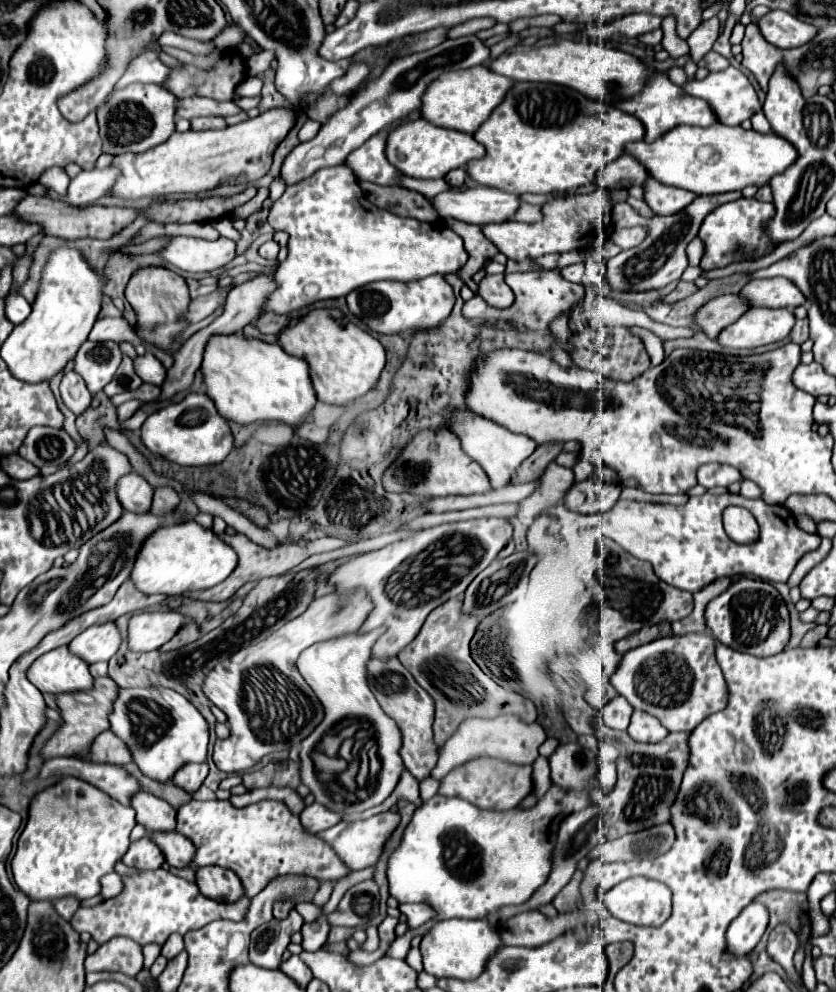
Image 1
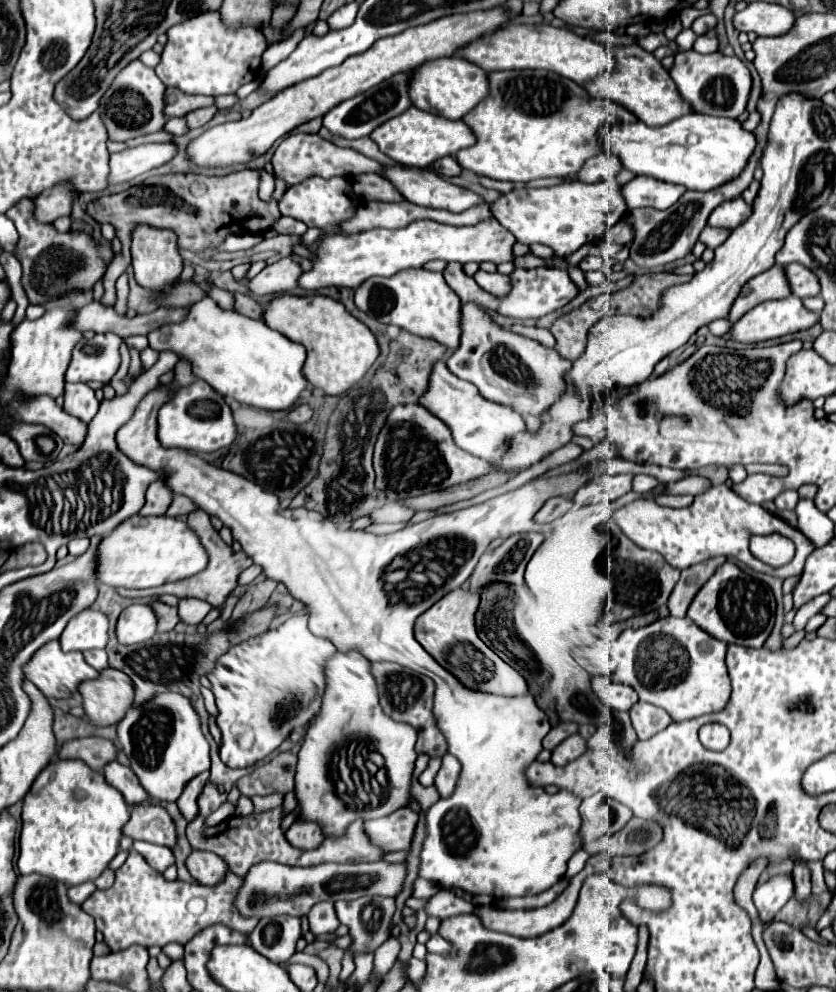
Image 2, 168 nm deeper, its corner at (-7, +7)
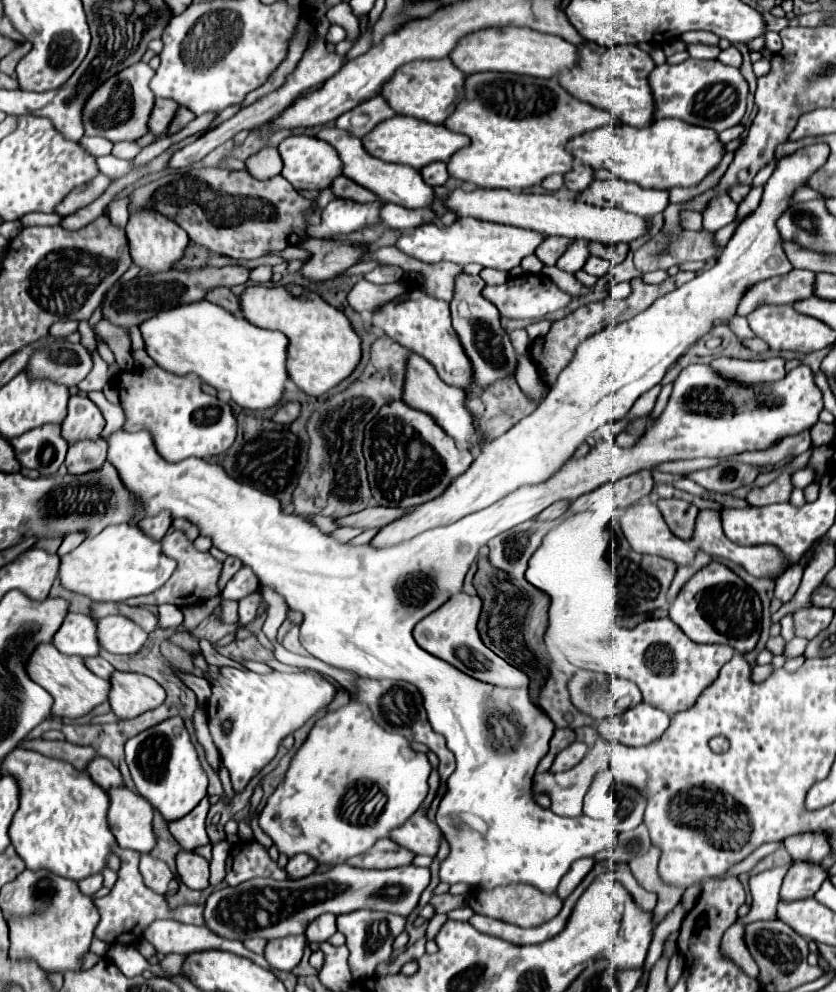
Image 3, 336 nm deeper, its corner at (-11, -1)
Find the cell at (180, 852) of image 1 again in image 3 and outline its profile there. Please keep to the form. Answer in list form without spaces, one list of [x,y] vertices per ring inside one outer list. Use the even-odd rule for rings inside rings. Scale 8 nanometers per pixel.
[[[122,787],[110,789],[110,811],[108,823],[116,837],[118,847],[148,853],[156,847],[158,835],[152,827],[154,807],[148,799]]]

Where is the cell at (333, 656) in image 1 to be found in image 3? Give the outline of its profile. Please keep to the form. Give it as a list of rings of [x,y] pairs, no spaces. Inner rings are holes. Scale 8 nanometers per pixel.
[[[314,657],[306,659],[310,663],[308,667],[318,669],[330,675],[336,683],[340,683],[340,687],[350,693],[350,701],[340,709],[328,711],[322,719],[316,721],[308,739],[294,755],[284,781],[276,787],[276,791],[268,799],[268,805],[262,809],[260,827],[272,837],[278,851],[288,857],[296,853],[306,853],[318,863],[342,863],[354,855],[360,855],[362,851],[368,851],[380,837],[388,837],[392,829],[400,827],[410,815],[414,815],[414,811],[420,807],[428,793],[428,775],[432,767],[428,757],[416,753],[406,737],[398,733],[388,733],[386,729],[378,727],[378,723],[374,723],[370,707],[366,707],[366,703],[356,697],[360,679],[358,675],[352,675],[352,671],[330,667],[328,663],[322,663]],[[360,783],[378,785],[382,795],[372,795],[372,799],[354,795],[354,787]]]

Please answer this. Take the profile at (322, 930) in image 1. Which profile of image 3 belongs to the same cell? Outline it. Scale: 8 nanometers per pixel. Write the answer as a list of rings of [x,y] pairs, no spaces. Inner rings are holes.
[[[320,915],[306,929],[308,941],[316,941],[316,943],[328,941],[334,933],[336,933],[336,915]]]

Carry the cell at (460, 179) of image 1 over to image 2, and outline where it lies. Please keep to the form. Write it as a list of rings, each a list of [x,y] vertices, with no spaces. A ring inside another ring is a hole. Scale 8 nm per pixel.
[[[442,157],[442,159],[434,161],[430,167],[432,167],[438,175],[444,175],[444,177],[454,177],[454,175],[460,175],[460,171],[462,171],[454,157]]]

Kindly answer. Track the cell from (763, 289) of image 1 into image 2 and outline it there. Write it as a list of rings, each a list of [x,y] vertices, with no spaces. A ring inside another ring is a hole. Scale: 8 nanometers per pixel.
[[[790,263],[790,265],[786,265],[786,275],[790,281],[792,293],[798,295],[800,299],[820,295],[820,281],[808,267],[804,267],[800,263]]]

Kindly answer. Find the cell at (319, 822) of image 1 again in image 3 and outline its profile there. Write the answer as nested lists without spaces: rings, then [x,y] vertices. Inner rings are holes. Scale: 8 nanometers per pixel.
[[[294,855],[288,859],[288,865],[286,865],[286,871],[290,875],[290,879],[300,879],[300,877],[306,877],[310,873],[314,873],[314,869],[318,867],[318,861],[314,861],[310,855]]]

